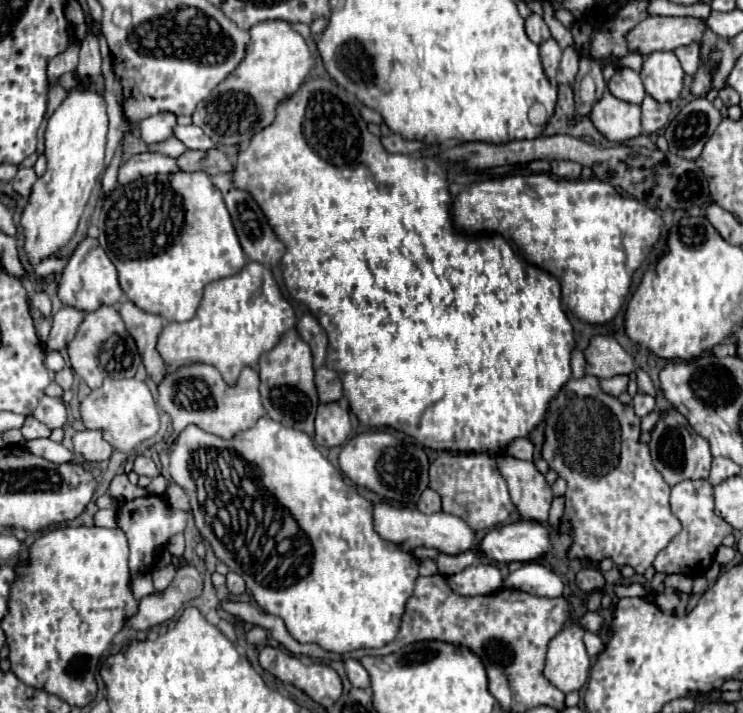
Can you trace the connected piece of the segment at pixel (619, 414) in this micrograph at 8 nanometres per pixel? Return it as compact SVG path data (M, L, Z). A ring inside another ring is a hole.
M592 375L582 379L570 379L560 389L560 393L550 401L548 413L544 417L544 445L542 459L550 469L566 481L566 507L564 523L570 523L572 545L566 551L568 559L612 559L618 567L630 565L638 575L654 563L656 555L668 547L672 537L680 533L680 521L670 509L670 487L654 469L648 445L638 441L640 417L634 415L632 405L620 403L616 397L606 395L600 383Z

